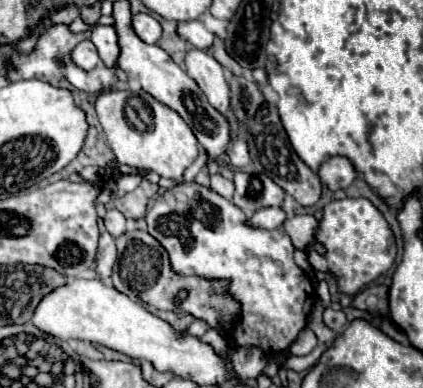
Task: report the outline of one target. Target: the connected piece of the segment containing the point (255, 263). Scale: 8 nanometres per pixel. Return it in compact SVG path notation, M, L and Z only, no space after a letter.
M179 183L173 189L165 191L161 197L157 197L153 207L147 211L145 221L149 225L147 231L157 241L161 241L161 245L165 245L169 259L173 261L173 269L177 269L177 273L193 273L193 275L213 277L213 279L225 277L231 281L229 291L241 303L239 325L231 329L235 347L257 345L267 355L271 355L271 353L285 351L297 339L315 303L315 291L311 287L311 281L293 261L295 247L287 233L281 233L281 229L273 229L273 231L249 229L245 225L245 213L237 205L233 205L229 199L221 197L219 193L211 191L209 187L203 187L197 183Z

